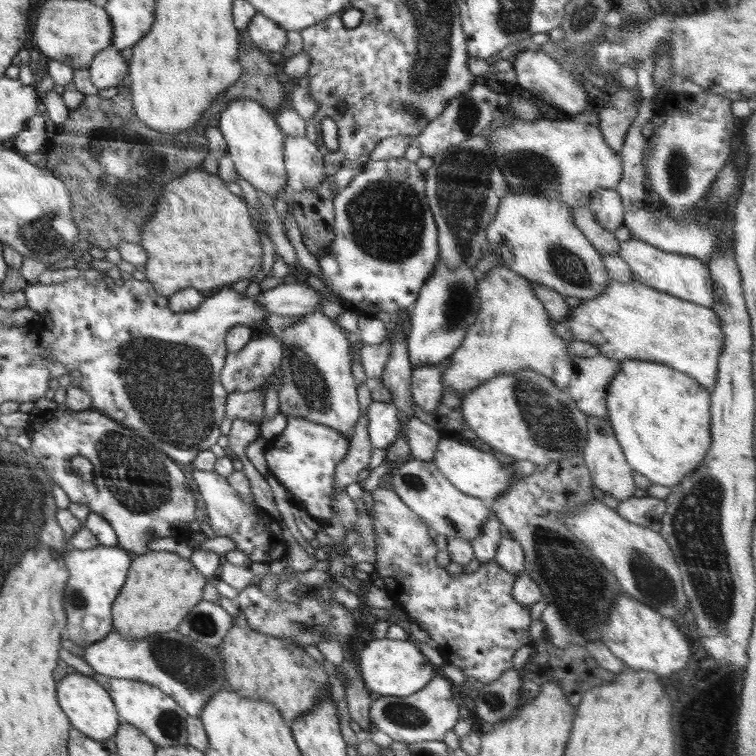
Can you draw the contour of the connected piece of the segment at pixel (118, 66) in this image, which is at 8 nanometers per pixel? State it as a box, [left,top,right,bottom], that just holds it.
[88,48,129,90]

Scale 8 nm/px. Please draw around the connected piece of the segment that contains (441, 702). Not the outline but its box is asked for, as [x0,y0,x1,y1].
[370,672,459,745]

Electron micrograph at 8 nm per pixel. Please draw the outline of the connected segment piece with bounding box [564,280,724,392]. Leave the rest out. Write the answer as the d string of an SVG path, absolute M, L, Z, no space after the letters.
M610 280L608 287L598 296L583 300L570 309L570 317L564 321L574 341L590 342L600 353L618 361L638 359L659 362L687 374L700 386L712 392L718 379L718 357L724 348L724 334L714 310L685 301L671 294L656 290L638 281Z

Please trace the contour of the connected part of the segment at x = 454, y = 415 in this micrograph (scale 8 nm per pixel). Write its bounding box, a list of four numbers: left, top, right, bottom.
[434,387,516,467]

